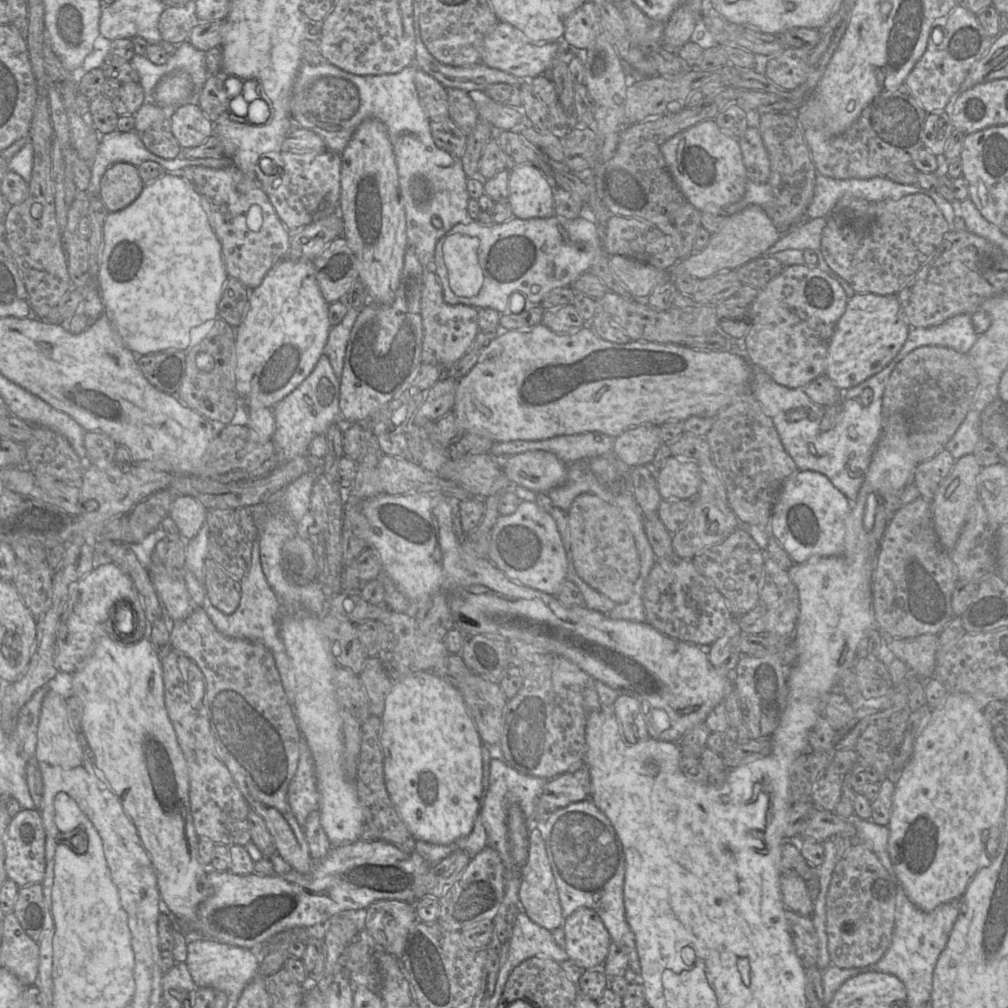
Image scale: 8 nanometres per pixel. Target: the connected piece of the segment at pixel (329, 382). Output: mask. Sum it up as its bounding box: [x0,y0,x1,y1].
[272,355,344,466]

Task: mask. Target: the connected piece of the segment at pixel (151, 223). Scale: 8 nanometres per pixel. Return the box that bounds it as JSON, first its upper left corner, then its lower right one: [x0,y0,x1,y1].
[98,172,229,356]

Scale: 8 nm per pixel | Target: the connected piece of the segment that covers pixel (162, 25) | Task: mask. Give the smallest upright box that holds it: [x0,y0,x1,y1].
[158,5,197,44]

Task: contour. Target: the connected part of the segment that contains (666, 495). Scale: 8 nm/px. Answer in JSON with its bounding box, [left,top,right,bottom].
[656,456,700,499]

